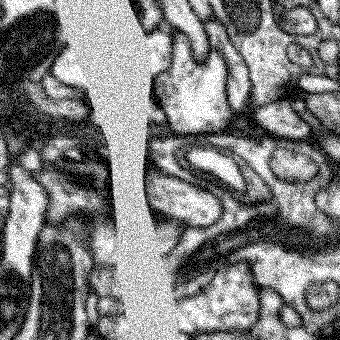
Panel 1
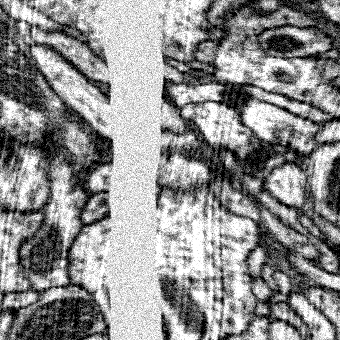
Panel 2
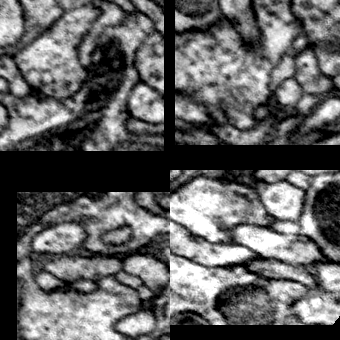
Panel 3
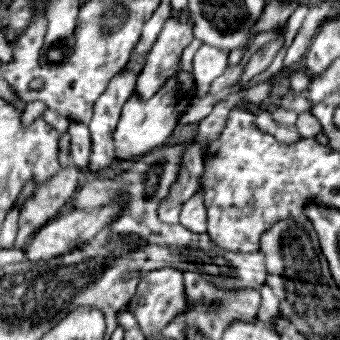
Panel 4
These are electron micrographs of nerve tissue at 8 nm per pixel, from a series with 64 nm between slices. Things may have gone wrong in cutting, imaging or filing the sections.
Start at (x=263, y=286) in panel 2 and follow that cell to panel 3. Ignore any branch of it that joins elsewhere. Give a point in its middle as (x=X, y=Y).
(x=307, y=74)

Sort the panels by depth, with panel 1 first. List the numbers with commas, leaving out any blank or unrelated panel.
1, 3, 4, 2

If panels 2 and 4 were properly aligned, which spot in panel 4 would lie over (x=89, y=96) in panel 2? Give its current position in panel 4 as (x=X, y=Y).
(x=90, y=216)

